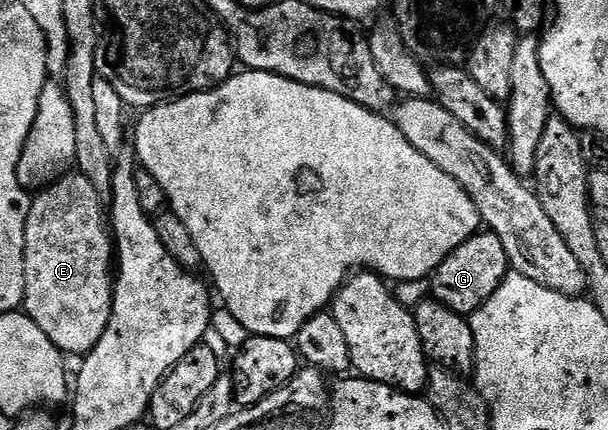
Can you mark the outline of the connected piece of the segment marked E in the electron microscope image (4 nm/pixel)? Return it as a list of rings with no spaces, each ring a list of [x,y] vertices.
[[[71,172],[37,193],[27,215],[23,311],[31,320],[38,322],[42,334],[46,334],[56,348],[65,354],[73,352],[77,358],[92,351],[92,347],[102,338],[112,313],[114,242],[102,207],[103,201],[94,184],[85,175]]]

